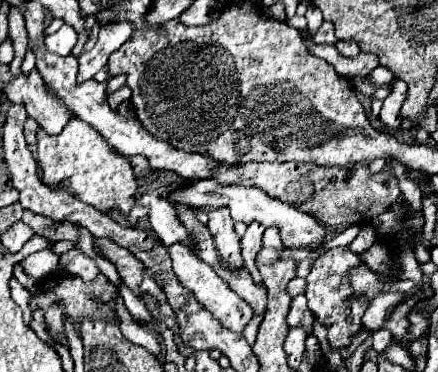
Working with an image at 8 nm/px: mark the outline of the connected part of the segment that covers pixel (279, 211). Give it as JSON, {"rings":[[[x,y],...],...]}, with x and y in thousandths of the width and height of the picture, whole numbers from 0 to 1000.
{"rings":[[[441,487],[427,508],[409,513],[409,503],[390,503],[390,540],[409,540],[427,556],[523,556],[527,562],[527,583],[532,594],[550,594],[559,605],[568,605],[573,594],[587,594],[605,610],[632,610],[642,648],[651,664],[660,669],[696,669],[696,664],[728,664],[742,653],[742,605],[733,605],[728,594],[719,594],[719,583],[710,583],[705,573],[687,573],[678,562],[669,562],[655,546],[628,540],[623,530],[614,530],[610,519],[600,519],[587,503],[532,503],[532,497],[505,497],[495,487]]]}

